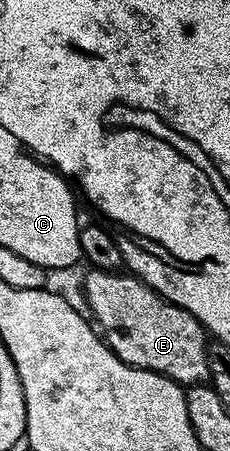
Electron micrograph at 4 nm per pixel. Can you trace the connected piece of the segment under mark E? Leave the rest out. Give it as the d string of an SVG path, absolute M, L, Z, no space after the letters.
M123 270L88 273L83 280L83 296L102 339L117 358L134 368L168 376L180 386L202 384L210 377L209 336L196 316L166 300L160 292L154 292L134 274Z

